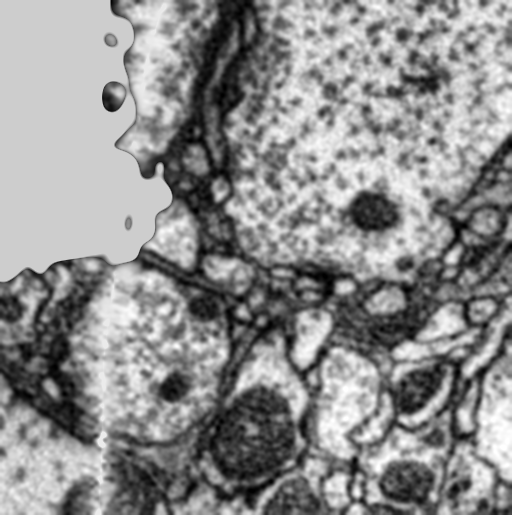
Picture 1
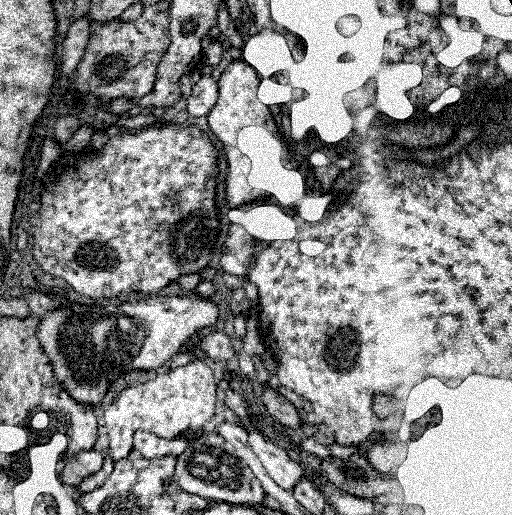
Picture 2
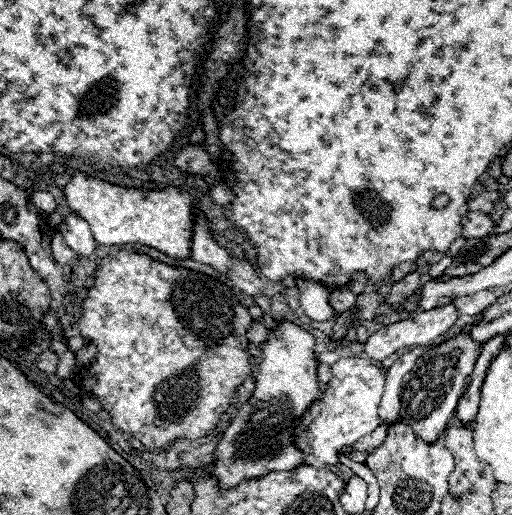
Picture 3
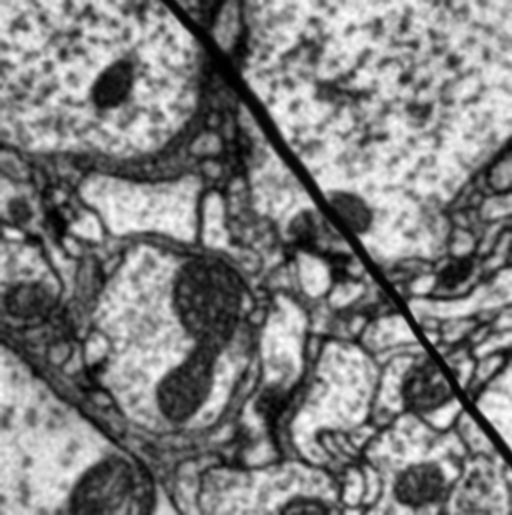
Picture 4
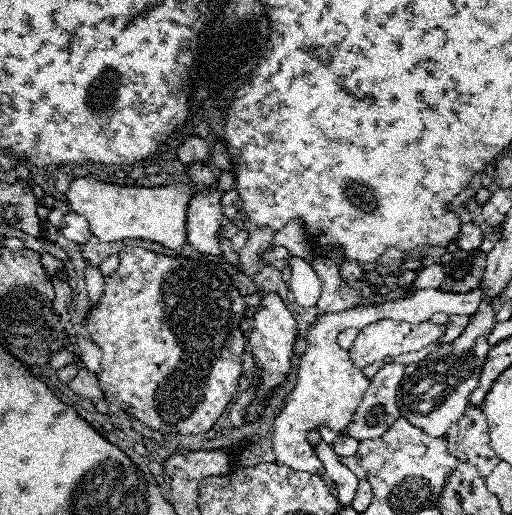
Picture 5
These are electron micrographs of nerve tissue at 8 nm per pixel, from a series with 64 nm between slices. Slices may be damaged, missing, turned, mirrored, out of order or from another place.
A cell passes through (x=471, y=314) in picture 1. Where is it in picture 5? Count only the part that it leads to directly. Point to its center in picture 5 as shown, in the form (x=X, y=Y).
(x=457, y=324)

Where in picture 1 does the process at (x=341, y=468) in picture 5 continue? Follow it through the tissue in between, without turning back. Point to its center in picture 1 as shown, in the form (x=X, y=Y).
(x=336, y=488)

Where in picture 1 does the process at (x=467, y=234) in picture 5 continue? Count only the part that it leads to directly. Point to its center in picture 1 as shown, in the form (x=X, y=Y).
(x=487, y=222)

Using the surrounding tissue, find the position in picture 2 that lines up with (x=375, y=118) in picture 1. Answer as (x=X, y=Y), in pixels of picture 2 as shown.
(x=428, y=288)

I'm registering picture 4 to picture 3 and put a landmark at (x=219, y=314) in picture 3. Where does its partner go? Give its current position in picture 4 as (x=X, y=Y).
(x=224, y=306)

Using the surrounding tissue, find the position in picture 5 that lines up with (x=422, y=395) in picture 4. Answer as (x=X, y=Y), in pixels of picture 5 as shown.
(x=412, y=403)

